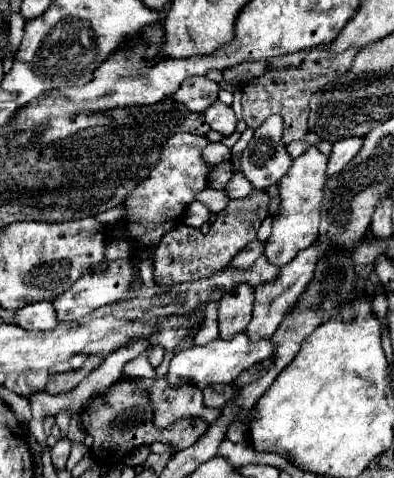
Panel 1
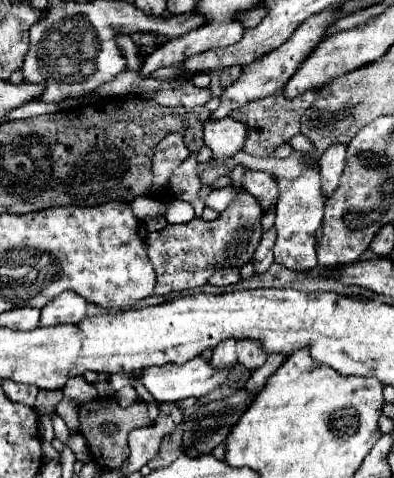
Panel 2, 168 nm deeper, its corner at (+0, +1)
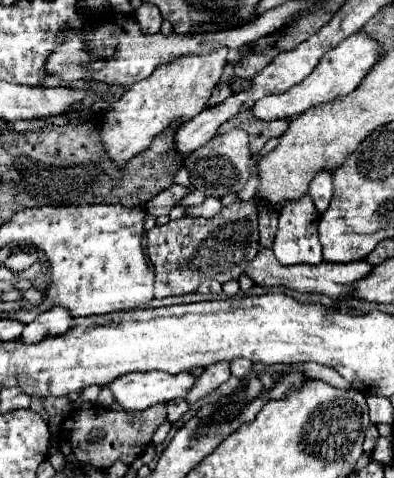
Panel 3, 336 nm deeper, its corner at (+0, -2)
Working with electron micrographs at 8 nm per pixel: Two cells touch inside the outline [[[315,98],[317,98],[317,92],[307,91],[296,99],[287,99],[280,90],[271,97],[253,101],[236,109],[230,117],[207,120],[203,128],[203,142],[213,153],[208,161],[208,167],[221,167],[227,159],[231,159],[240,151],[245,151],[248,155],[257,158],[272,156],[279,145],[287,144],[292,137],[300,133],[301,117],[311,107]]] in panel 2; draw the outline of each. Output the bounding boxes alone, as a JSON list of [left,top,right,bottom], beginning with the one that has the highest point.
[[230,90,317,158],[203,117,248,167]]

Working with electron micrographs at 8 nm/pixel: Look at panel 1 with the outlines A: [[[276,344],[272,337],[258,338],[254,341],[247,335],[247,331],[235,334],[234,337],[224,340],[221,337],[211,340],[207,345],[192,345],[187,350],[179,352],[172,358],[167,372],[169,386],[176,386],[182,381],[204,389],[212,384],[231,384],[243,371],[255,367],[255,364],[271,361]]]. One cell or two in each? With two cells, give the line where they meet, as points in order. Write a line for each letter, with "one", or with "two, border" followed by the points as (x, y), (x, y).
A: one

